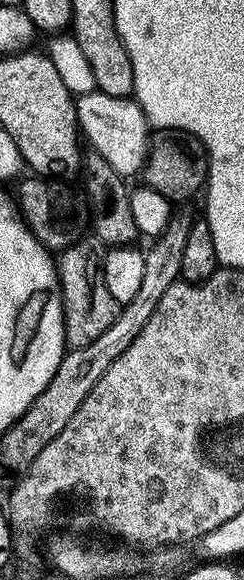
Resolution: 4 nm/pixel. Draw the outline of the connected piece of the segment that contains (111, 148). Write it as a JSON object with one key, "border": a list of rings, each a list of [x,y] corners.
{"border":[[[99,91],[77,96],[75,102],[80,131],[87,144],[89,141],[95,153],[102,155],[115,173],[139,174],[147,162],[150,148],[150,122],[144,108],[132,97],[115,97]]]}

